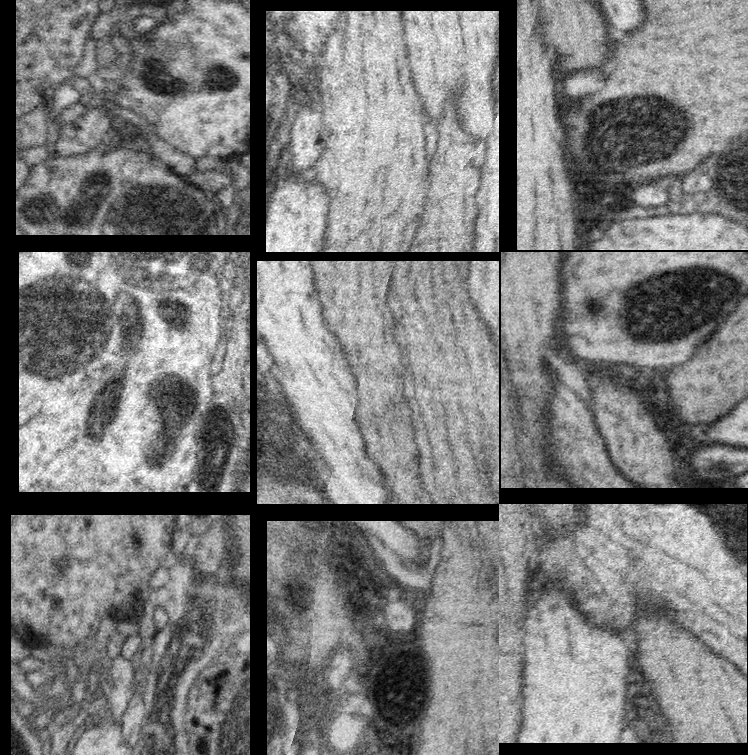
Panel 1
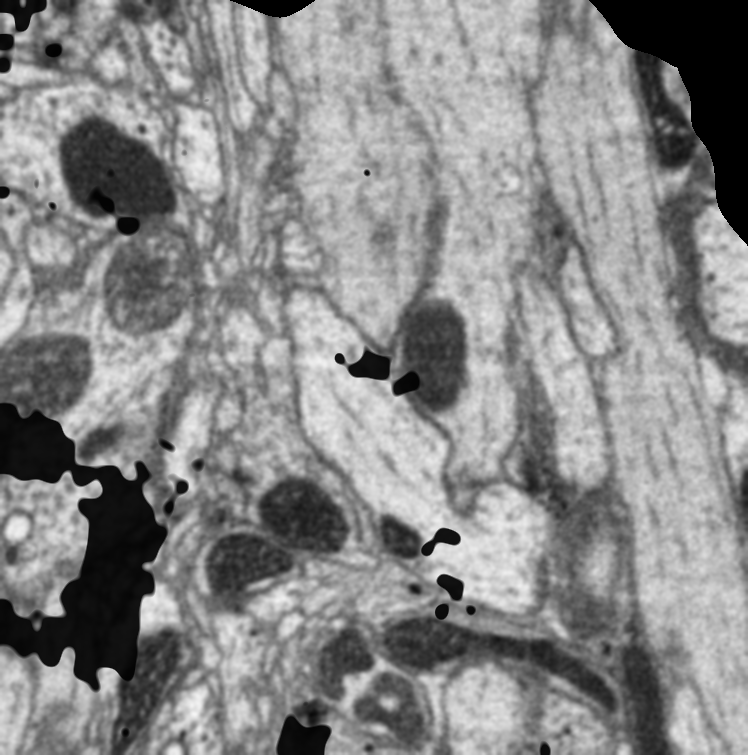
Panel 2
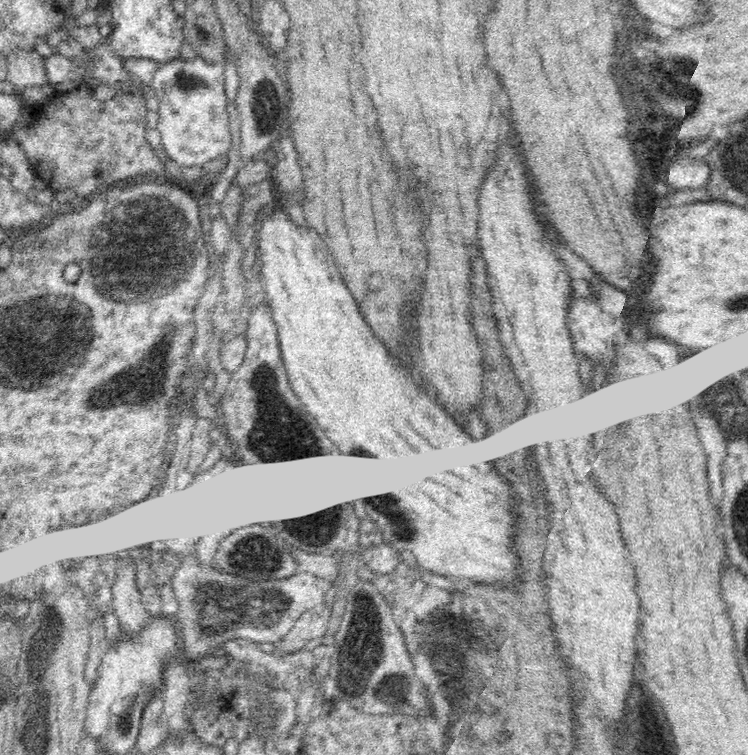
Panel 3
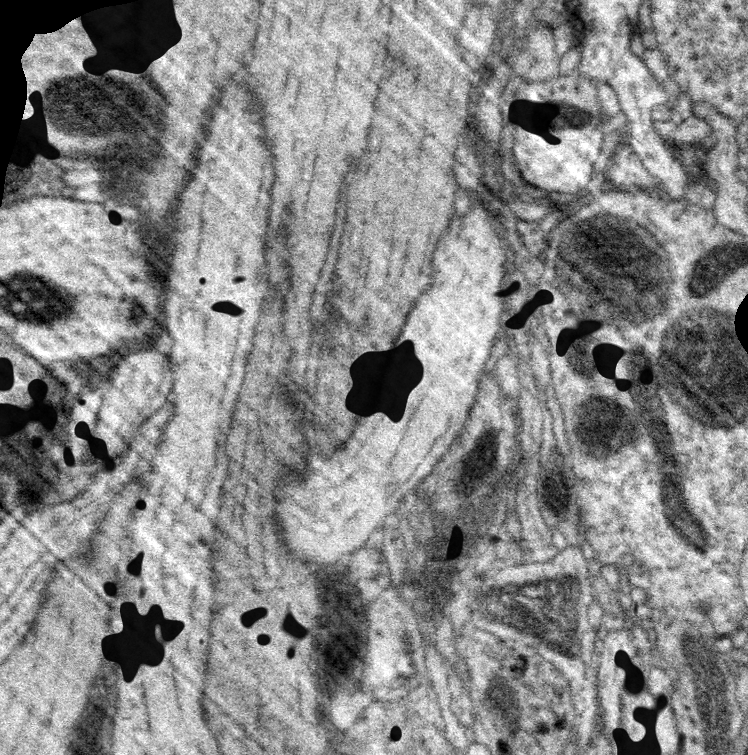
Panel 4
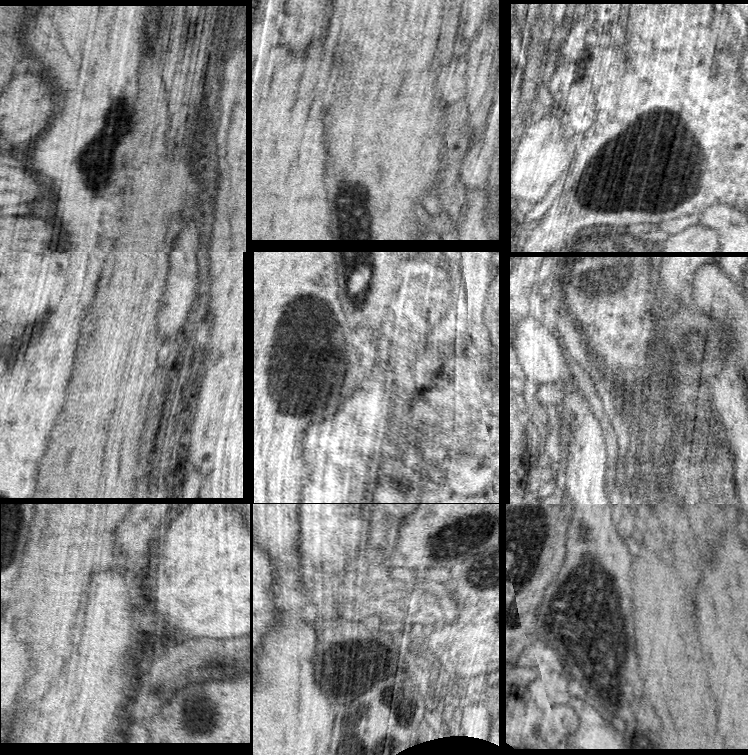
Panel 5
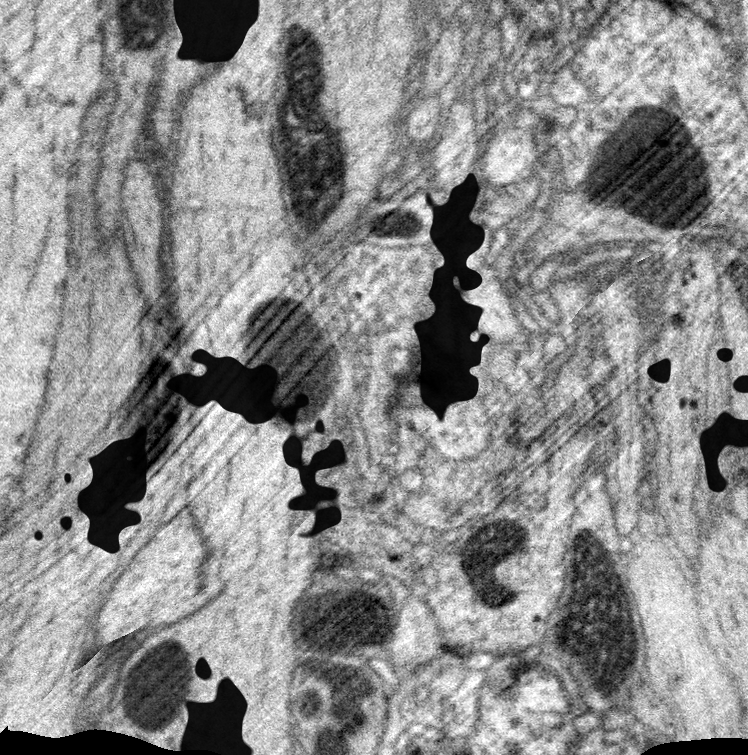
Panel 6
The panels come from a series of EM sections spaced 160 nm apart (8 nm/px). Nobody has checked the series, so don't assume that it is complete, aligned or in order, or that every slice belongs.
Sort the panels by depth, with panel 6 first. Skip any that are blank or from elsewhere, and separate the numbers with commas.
6, 5, 2, 3, 4, 1

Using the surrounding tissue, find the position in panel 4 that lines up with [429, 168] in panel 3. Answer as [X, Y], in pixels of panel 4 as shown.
[302, 202]

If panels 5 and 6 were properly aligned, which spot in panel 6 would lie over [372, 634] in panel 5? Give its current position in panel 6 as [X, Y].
[358, 596]

